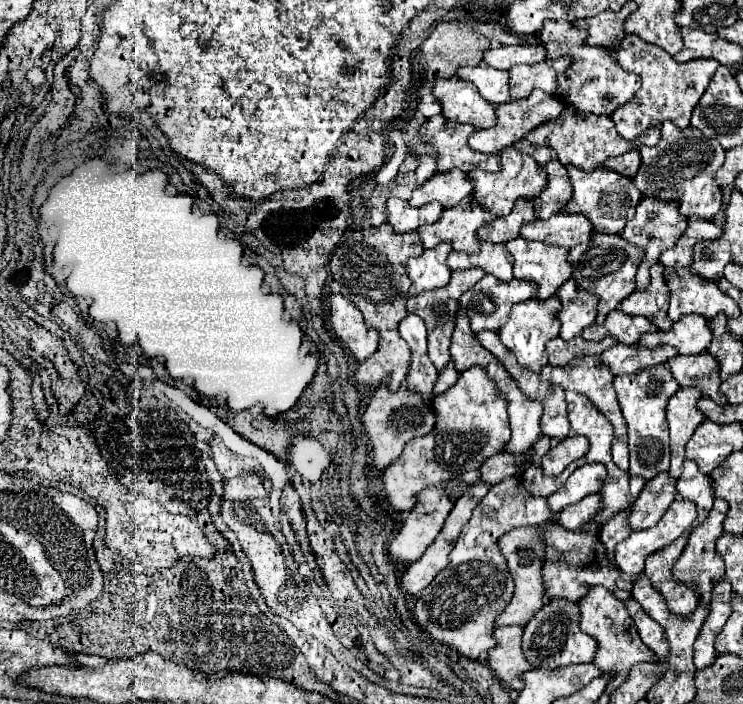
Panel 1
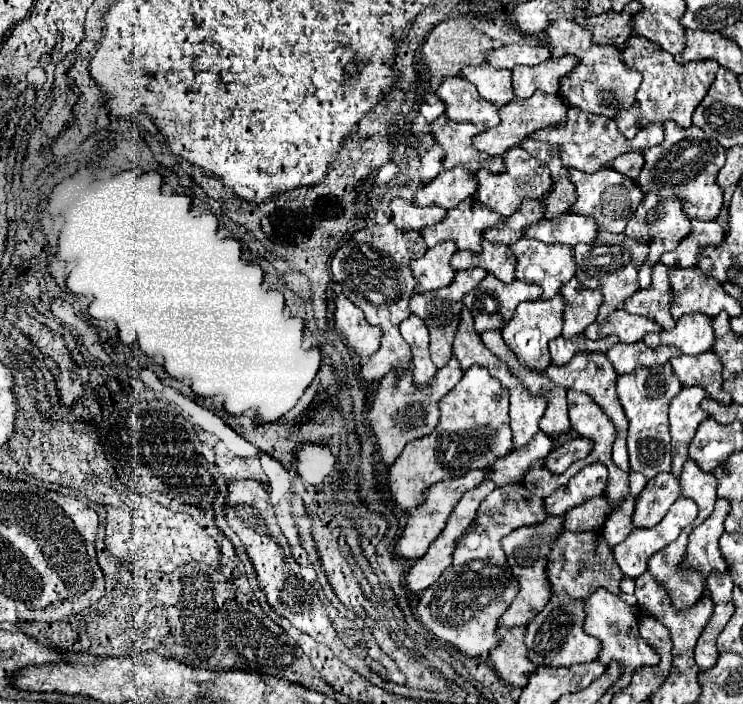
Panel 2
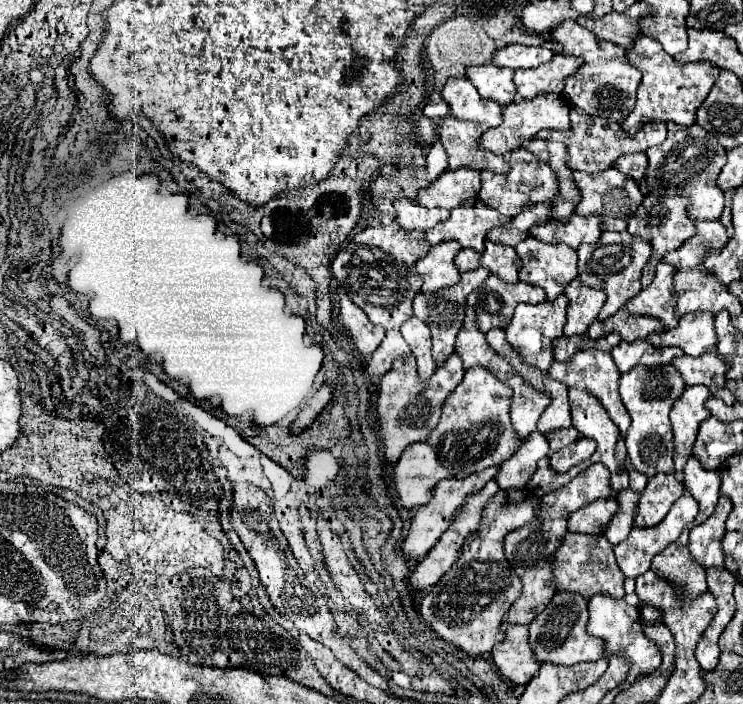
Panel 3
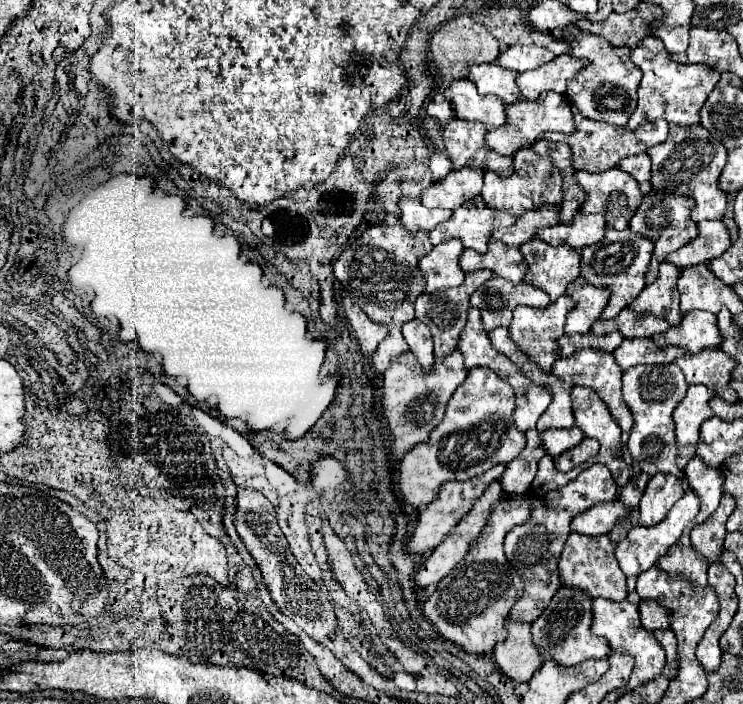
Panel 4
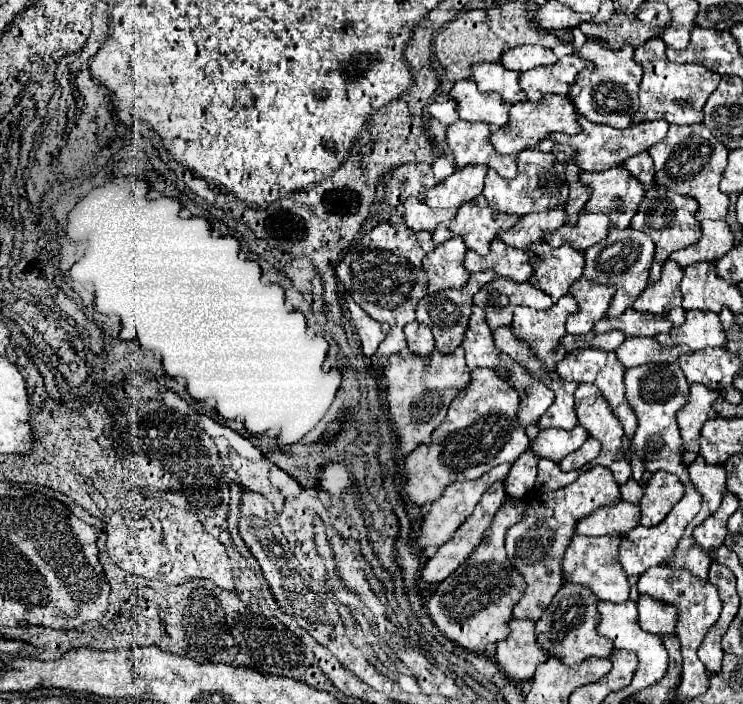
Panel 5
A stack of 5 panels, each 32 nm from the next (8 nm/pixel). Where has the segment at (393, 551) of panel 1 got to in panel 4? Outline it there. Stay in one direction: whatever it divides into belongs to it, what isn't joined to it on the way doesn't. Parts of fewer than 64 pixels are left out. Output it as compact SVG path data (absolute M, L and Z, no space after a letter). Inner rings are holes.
M494 466L494 468L486 470L484 474L474 476L470 480L464 480L464 482L456 482L456 480L444 482L440 486L440 490L438 490L438 496L428 504L428 508L424 508L424 510L418 512L418 522L414 526L412 536L408 538L408 544L406 544L408 554L412 554L412 556L424 556L428 550L436 548L442 542L442 538L450 532L450 528L454 528L454 524L468 512L468 508L480 496L480 492L484 492L484 488L492 480L498 480L500 478L500 472L502 470L504 470L504 466Z

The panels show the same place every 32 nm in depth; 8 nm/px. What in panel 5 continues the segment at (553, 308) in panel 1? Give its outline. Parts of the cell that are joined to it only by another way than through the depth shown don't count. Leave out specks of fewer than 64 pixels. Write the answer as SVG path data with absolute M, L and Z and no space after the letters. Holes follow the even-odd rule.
M566 294L562 296L556 304L552 304L552 308L548 310L534 310L534 308L528 308L528 306L520 306L514 310L514 322L512 322L512 330L514 330L514 336L518 340L524 340L528 344L528 348L532 350L532 354L548 368L549 371L555 371L556 364L566 357L566 351L560 343L560 340L566 335L566 318L568 314L576 312L578 310L578 304L576 300Z

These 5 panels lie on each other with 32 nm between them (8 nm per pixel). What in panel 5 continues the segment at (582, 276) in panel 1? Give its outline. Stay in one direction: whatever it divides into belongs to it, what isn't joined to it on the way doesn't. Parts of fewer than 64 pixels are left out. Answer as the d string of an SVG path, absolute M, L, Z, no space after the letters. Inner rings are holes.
M610 228L608 236L600 240L600 244L594 244L592 248L584 250L586 262L584 262L582 276L596 284L606 284L616 288L616 294L612 296L610 308L606 312L606 318L616 318L624 310L628 310L634 304L634 300L640 296L640 292L648 286L648 268L652 266L652 256L654 256L652 238L632 228L626 228L626 230Z

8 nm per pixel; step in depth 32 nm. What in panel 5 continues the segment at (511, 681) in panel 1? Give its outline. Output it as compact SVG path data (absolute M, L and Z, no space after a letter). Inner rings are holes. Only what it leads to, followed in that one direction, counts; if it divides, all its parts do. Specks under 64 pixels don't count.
M510 620L510 634L506 640L498 642L496 662L504 674L516 682L530 680L534 670L546 662L548 654L536 644L534 622L530 620Z

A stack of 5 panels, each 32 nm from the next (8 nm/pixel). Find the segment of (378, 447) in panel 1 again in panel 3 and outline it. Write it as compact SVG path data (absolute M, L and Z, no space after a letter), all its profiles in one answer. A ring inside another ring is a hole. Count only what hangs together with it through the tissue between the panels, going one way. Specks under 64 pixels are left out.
M412 356L400 358L394 362L392 370L382 376L380 394L376 400L376 418L378 418L378 434L384 444L386 462L396 462L404 448L412 442L424 440L440 420L440 408L446 396L460 384L464 376L464 368L458 356L450 356L444 366L436 368L432 378L420 380L416 376L416 362Z

